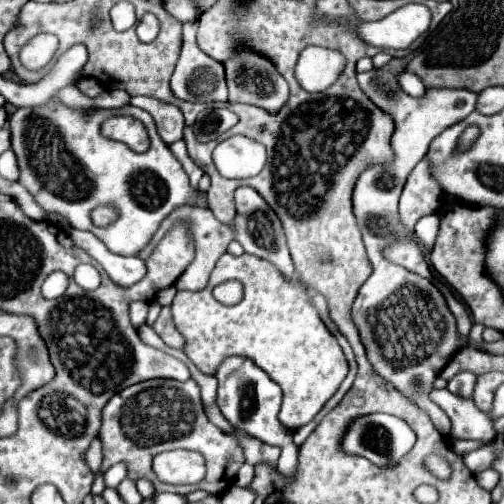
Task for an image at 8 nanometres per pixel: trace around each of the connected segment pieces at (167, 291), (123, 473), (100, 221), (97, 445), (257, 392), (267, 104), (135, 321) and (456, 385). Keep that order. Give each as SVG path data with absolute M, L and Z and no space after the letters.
M171 285L158 291L156 294L156 300L161 306L169 306L171 305L176 293L176 287L174 285Z
M117 463L111 466L103 476L106 487L116 489L120 482L127 476L126 465L124 463Z
M99 206L92 212L92 220L96 226L107 226L117 218L117 212L111 206Z
M100 439L92 441L90 449L86 451L86 459L88 459L88 465L94 473L102 469L102 443L100 443Z
M228 357L218 373L218 407L226 421L234 427L244 431L250 437L256 437L264 443L280 445L281 455L277 463L277 469L286 477L292 475L292 471L298 465L298 447L292 443L292 431L282 427L278 421L278 411L282 403L282 389L250 359L244 357Z
M242 53L230 61L224 63L226 67L226 81L228 81L228 101L230 103L248 103L248 105L256 105L256 107L262 107L270 113L278 113L286 101L288 101L288 95L290 95L290 89L288 89L288 83L286 79L276 71L276 67L264 59L262 55L258 53Z
M134 301L130 303L130 319L134 327L140 327L146 323L146 315L148 315L148 303L146 301Z
M458 373L456 377L452 377L448 381L448 391L464 397L464 399L472 399L474 393L474 383L476 383L476 375L474 373Z

